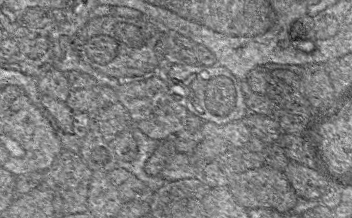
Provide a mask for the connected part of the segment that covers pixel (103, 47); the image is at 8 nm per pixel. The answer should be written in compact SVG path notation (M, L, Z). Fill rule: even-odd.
M103 16L89 20L76 34L73 48L79 57L92 68L115 78L135 77L153 71L159 63L168 58L168 35L165 29L144 18Z

